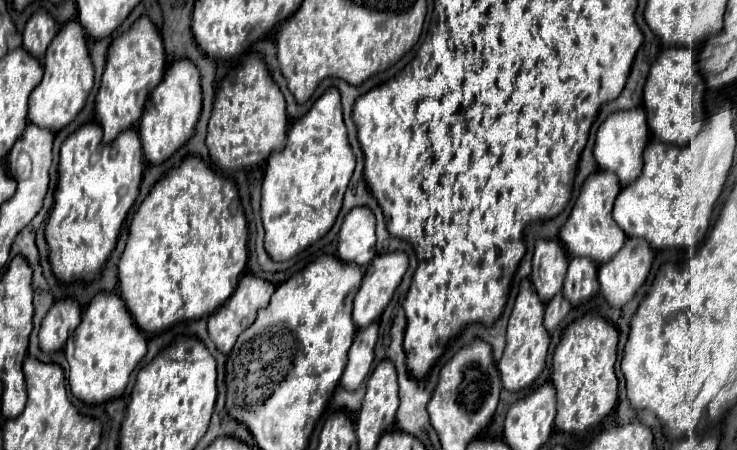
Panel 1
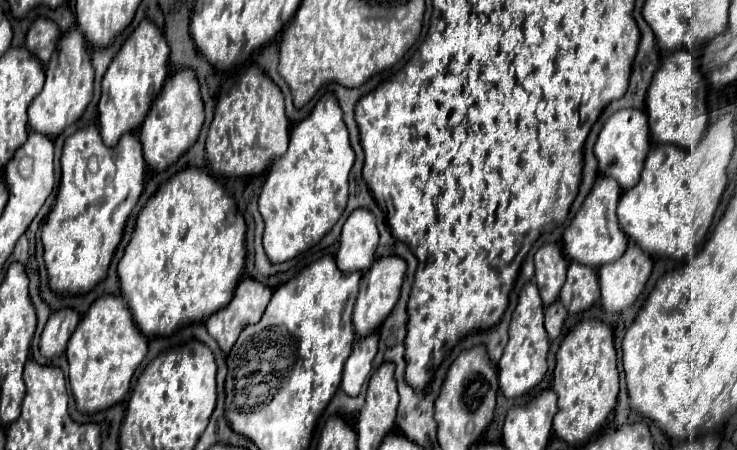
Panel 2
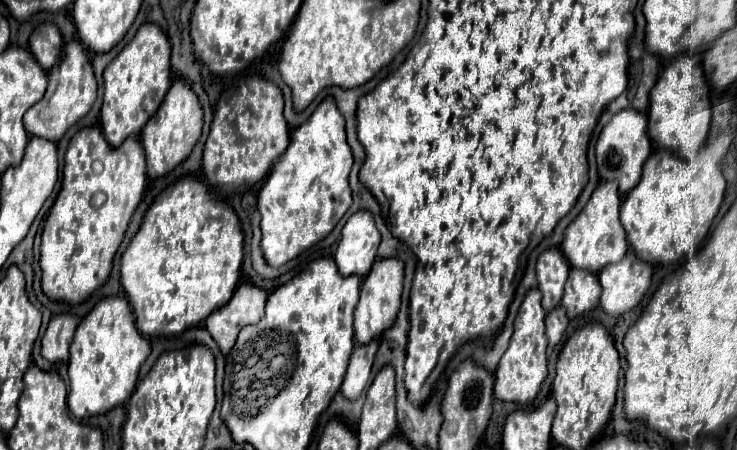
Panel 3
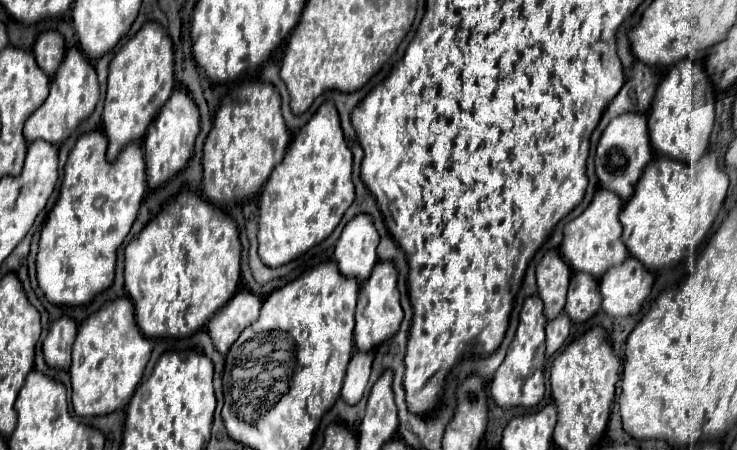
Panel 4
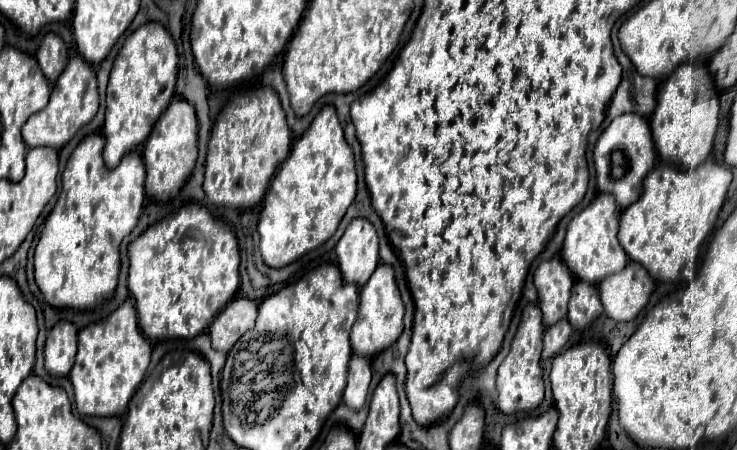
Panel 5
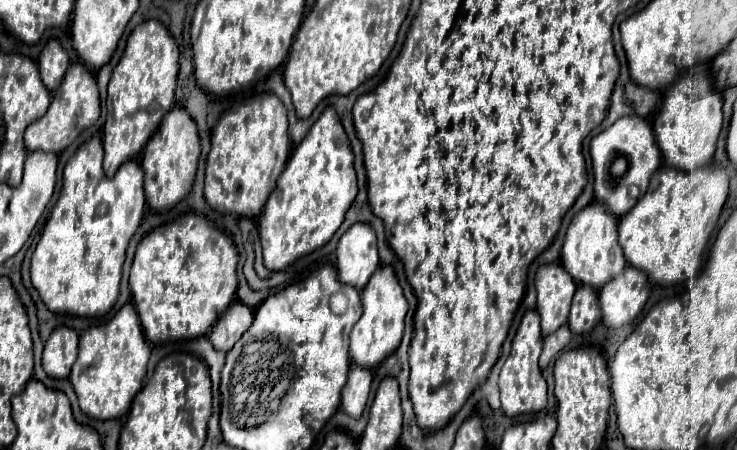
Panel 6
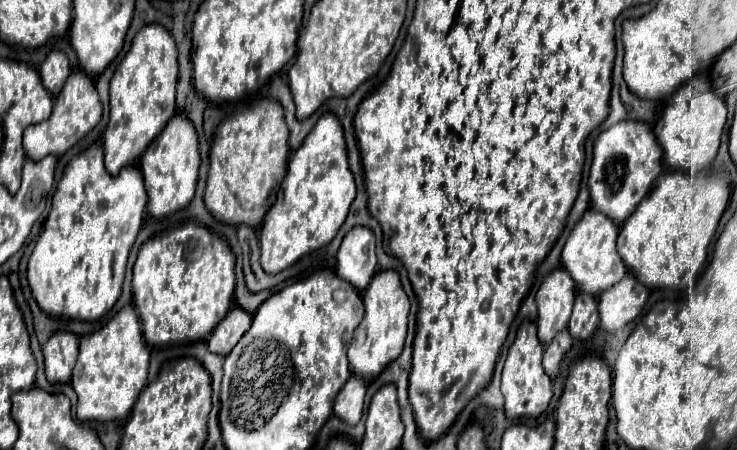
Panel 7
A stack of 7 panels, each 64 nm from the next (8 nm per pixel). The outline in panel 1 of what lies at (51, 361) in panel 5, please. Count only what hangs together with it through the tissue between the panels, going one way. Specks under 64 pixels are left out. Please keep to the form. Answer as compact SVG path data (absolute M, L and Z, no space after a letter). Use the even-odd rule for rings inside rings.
M74 300L56 302L42 320L42 328L38 336L40 350L46 354L62 350L68 334L74 332L76 326L80 324L80 316L82 316L80 306Z

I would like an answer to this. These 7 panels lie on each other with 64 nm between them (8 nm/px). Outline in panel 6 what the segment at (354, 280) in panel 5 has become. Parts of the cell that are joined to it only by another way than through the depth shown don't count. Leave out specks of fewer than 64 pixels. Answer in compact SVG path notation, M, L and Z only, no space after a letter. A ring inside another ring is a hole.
M356 224L338 242L338 276L340 282L362 290L372 272L378 268L376 234L368 224Z

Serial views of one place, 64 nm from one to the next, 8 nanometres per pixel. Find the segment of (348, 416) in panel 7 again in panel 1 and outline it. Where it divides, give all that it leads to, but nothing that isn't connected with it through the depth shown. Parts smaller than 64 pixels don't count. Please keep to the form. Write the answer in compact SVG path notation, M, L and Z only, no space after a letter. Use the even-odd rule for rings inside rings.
M370 324L364 330L358 330L354 344L348 352L348 364L342 374L340 386L346 390L358 390L360 384L366 380L372 360L374 360L374 344L378 340L378 324Z

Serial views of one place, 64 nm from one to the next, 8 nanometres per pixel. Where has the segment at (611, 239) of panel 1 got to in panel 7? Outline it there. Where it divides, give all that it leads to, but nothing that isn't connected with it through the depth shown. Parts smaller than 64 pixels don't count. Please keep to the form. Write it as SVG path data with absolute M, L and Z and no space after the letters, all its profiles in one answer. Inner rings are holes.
M592 208L586 210L582 220L568 236L562 250L562 266L572 276L580 292L600 296L604 290L612 288L626 276L628 268L624 268L624 262L620 260L620 256L616 256L616 236L618 236L616 224L612 224L608 216L600 216L600 212Z

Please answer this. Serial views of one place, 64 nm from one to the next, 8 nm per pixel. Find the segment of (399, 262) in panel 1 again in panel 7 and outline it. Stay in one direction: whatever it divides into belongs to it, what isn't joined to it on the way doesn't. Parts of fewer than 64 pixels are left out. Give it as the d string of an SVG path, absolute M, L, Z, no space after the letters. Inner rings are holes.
M394 270L378 272L372 278L372 284L362 294L366 314L364 320L354 330L354 340L348 348L348 360L358 378L364 382L370 382L372 378L380 376L382 370L400 356L406 340L406 320L410 310L410 300L404 294L404 288L400 284L400 278Z

